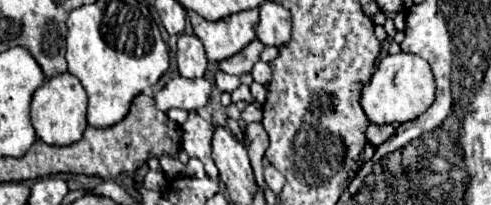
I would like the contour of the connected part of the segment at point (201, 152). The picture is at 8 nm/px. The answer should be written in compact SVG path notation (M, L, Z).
M189 110L187 122L181 126L183 138L181 146L187 150L191 158L199 158L205 164L205 172L211 180L219 180L217 166L211 158L211 136L213 136L213 126L205 122L195 110Z

